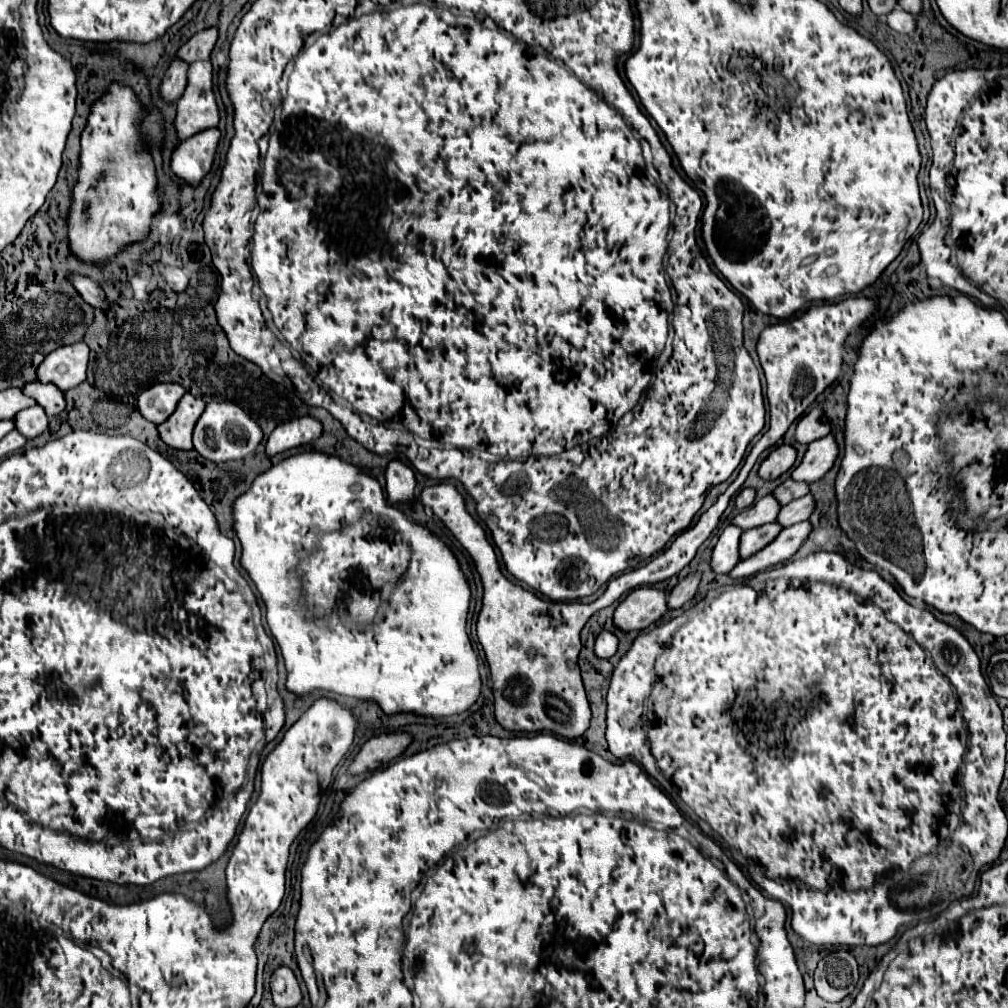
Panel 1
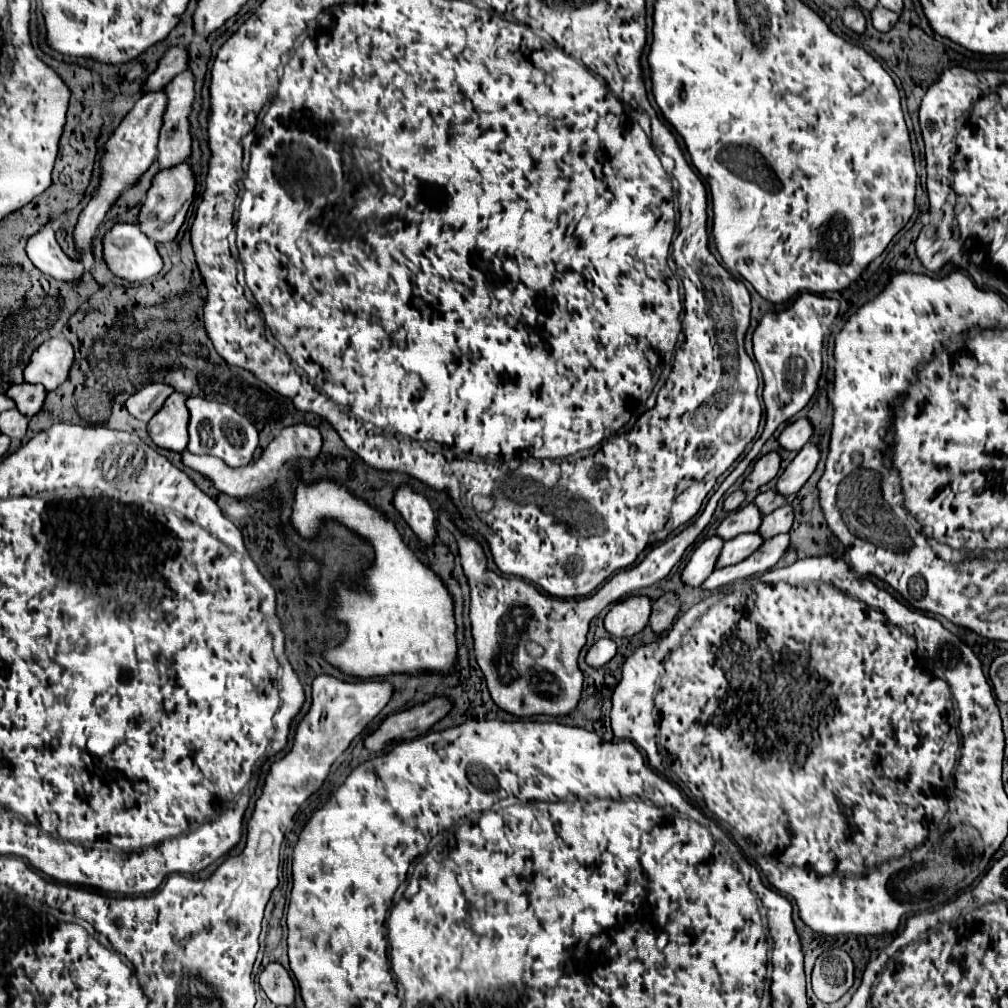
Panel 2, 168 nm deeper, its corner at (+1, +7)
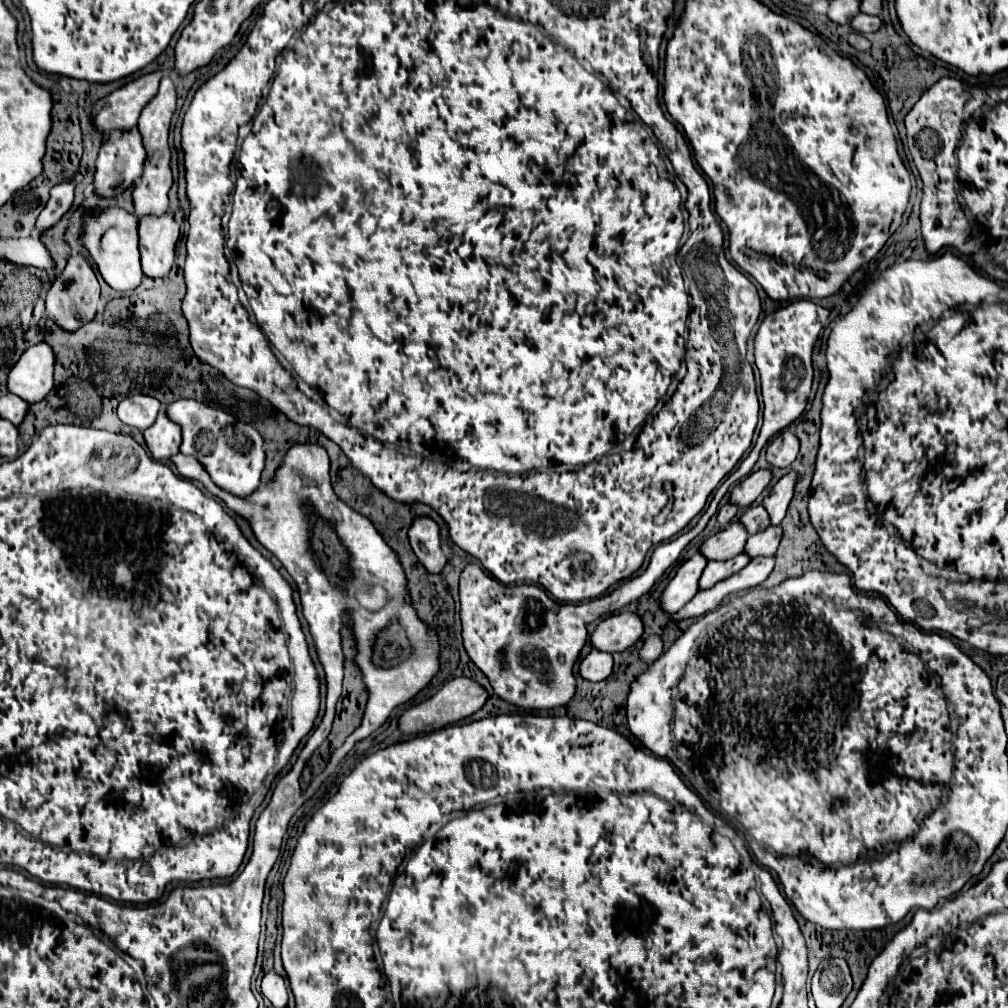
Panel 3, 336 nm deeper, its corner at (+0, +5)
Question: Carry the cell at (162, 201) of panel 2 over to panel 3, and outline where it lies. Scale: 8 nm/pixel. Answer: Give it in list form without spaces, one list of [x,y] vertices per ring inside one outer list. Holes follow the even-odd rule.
[[[172,214],[140,220],[140,254],[142,272],[152,280],[164,278],[174,266],[174,246],[180,226]]]

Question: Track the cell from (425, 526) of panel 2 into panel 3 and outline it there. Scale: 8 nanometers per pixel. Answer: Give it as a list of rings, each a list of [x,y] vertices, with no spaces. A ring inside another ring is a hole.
[[[416,518],[408,536],[410,536],[412,550],[418,556],[420,564],[430,574],[440,574],[444,570],[448,558],[446,558],[446,554],[442,552],[442,546],[440,546],[438,526],[428,518]]]

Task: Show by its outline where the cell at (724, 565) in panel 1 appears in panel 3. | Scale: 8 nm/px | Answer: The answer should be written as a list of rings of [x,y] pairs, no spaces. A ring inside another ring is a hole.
[[[696,552],[690,556],[676,572],[676,576],[668,582],[660,596],[660,608],[666,614],[678,612],[686,602],[692,600],[692,596],[698,592],[698,580],[702,576],[702,570],[706,566],[706,558]]]

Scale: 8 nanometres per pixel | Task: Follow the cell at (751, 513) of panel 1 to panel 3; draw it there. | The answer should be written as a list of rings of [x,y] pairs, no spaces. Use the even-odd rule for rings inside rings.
[[[732,522],[730,526],[722,528],[718,534],[710,536],[702,546],[700,552],[704,554],[706,560],[730,560],[734,556],[738,556],[744,550],[744,544],[748,540],[746,530],[742,528],[740,522]]]

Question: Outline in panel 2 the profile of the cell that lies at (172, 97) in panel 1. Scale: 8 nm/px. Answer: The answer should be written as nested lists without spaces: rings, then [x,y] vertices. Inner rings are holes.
[[[165,90],[147,92],[145,96],[141,96],[141,100],[137,100],[135,108],[125,116],[121,126],[107,140],[107,144],[105,144],[107,152],[103,156],[101,186],[97,188],[97,192],[91,198],[91,202],[87,204],[87,208],[81,212],[79,222],[75,226],[75,244],[77,244],[77,248],[81,252],[89,252],[91,238],[95,236],[95,232],[97,232],[101,220],[105,218],[107,210],[111,208],[111,204],[121,196],[121,192],[125,188],[135,184],[139,180],[139,176],[155,160],[155,156],[157,156],[157,140],[159,140],[159,130],[161,130],[161,116],[165,114],[165,106],[167,106]]]

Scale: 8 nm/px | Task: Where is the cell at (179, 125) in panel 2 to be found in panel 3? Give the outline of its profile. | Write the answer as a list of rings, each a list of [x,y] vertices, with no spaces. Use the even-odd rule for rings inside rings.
[[[170,78],[160,80],[158,96],[142,108],[138,118],[138,130],[142,136],[142,144],[146,144],[146,164],[140,178],[140,184],[132,186],[132,202],[134,202],[134,214],[136,218],[146,216],[162,216],[168,210],[168,190],[172,186],[172,170],[170,170],[170,150],[168,150],[168,128],[170,118],[176,110],[176,88]]]

